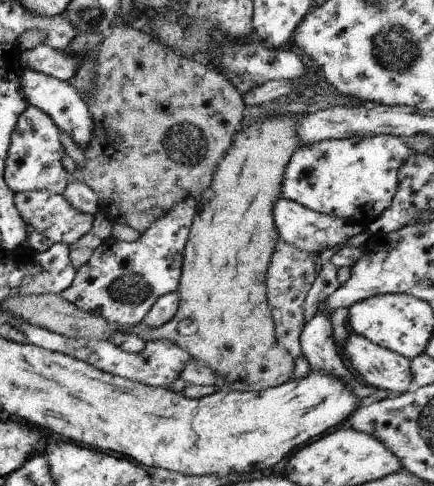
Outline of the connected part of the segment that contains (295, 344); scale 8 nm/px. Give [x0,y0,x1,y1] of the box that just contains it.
[266,238,319,359]

